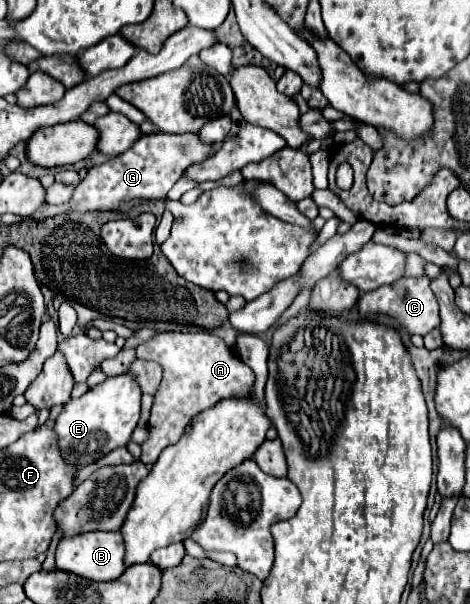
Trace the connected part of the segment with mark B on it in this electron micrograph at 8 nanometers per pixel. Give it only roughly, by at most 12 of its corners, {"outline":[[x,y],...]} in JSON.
{"outline":[[89,532],[57,546],[57,568],[93,582],[125,572],[119,532]]}

